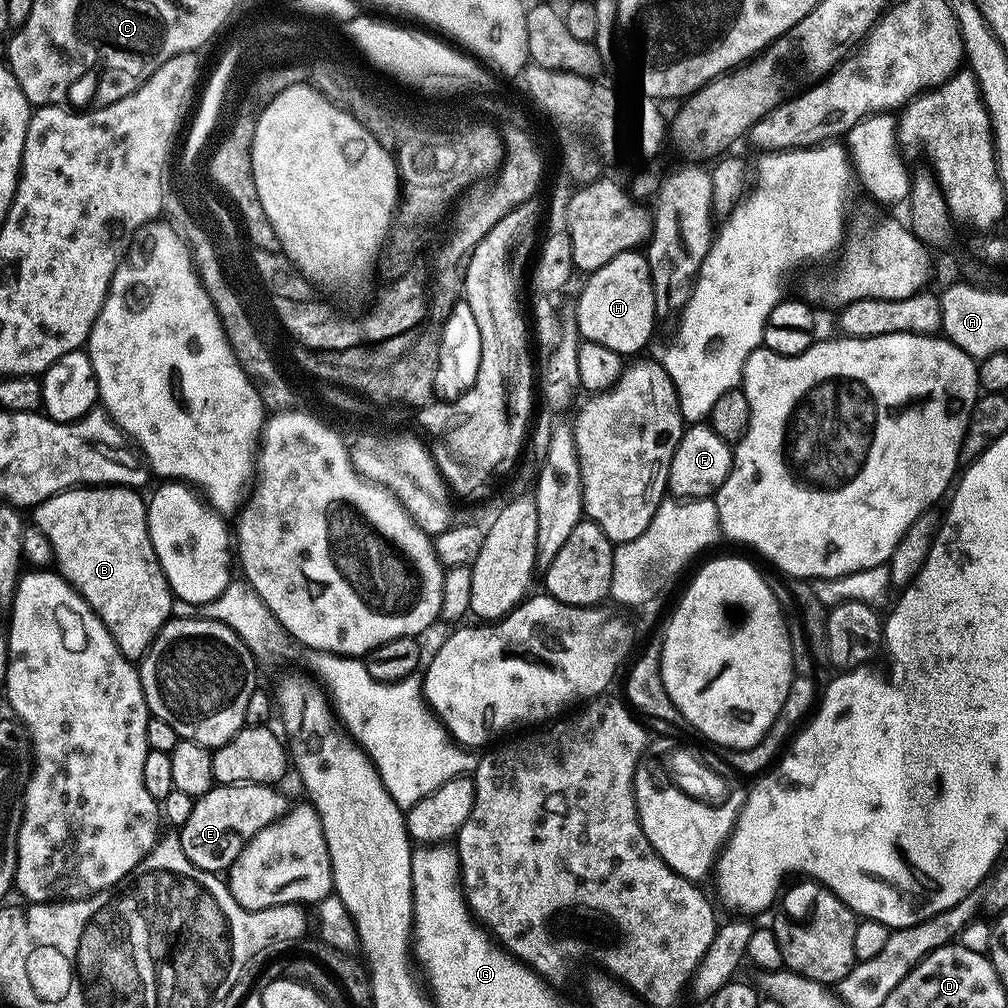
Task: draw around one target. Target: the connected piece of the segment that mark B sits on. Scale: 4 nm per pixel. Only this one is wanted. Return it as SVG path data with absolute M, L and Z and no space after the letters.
M81 486L46 498L31 509L31 523L54 546L55 567L70 586L102 618L106 630L114 638L118 650L127 660L139 662L148 652L162 626L173 615L172 587L166 582L166 574L154 554L154 546L148 533L148 505L145 497L134 488L119 486Z

